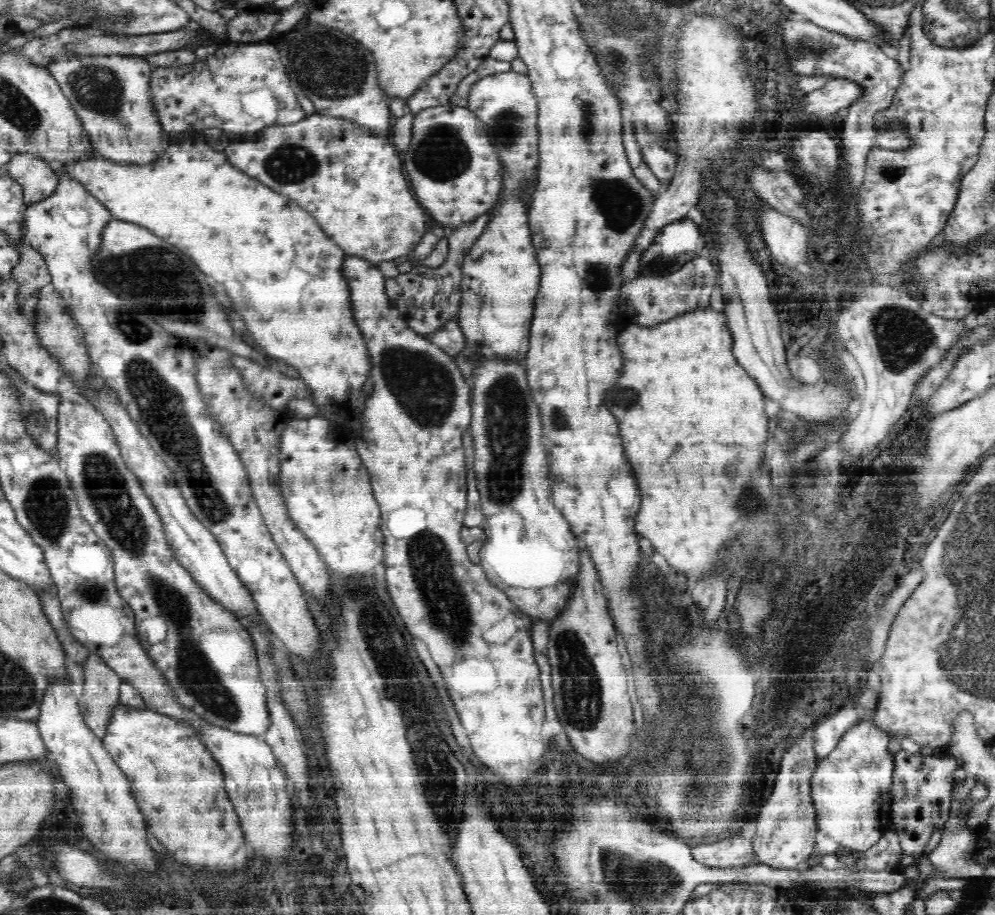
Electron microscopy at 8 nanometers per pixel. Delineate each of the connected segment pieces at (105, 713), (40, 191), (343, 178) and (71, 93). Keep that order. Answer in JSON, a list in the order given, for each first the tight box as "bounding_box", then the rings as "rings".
[{"bounding_box":[78,653,123,738],"rings":[[[90,653],[85,663],[83,664],[83,671],[85,672],[83,693],[78,698],[80,712],[88,725],[88,728],[99,738],[106,734],[108,722],[114,714],[116,706],[120,705],[119,692],[120,685],[123,680],[118,676],[116,671],[112,670],[99,653]]]},{"bounding_box":[6,155,59,205],"rings":[[[16,155],[6,166],[6,173],[22,186],[27,205],[52,196],[58,186],[59,175],[53,165],[37,156]]]},{"bounding_box":[224,112,427,266],"rings":[[[316,112],[297,123],[266,127],[258,134],[260,138],[256,142],[232,142],[224,150],[226,159],[248,176],[289,196],[317,220],[325,234],[331,236],[348,256],[363,257],[377,266],[385,260],[411,254],[427,232],[425,208],[412,196],[402,159],[398,158],[399,150],[388,142],[388,137],[366,136],[366,128],[362,125]]]},{"bounding_box":[46,54,170,166],"rings":[[[64,54],[50,62],[46,69],[58,81],[62,93],[81,117],[82,127],[88,133],[96,158],[103,158],[120,166],[149,166],[164,156],[170,145],[169,136],[162,128],[160,117],[152,105],[152,93],[149,90],[152,70],[146,62],[146,57]]]}]

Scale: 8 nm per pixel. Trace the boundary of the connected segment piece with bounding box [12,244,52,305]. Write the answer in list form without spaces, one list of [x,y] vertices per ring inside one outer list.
[[[22,244],[20,248],[20,263],[12,270],[12,277],[20,283],[20,295],[25,298],[26,305],[34,292],[48,288],[52,283],[52,275],[42,254],[28,244]]]

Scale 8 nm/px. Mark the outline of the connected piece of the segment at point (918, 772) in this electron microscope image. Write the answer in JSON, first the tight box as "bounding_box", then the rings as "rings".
{"bounding_box":[890,749,959,867],"rings":[[[898,749],[894,756],[895,770],[890,790],[894,830],[899,836],[899,864],[907,867],[918,864],[931,846],[932,840],[944,829],[949,819],[955,790],[954,772],[959,766],[948,757],[934,757],[929,752],[910,754]]]}

